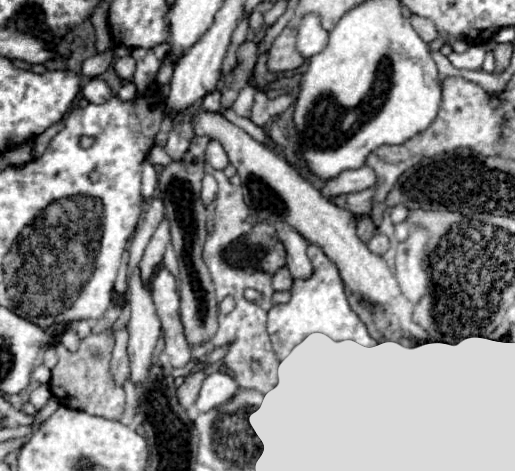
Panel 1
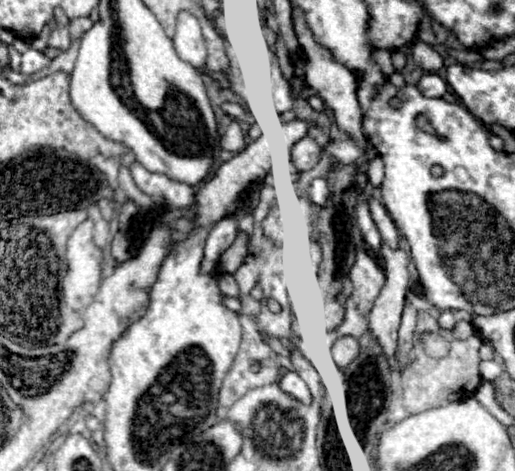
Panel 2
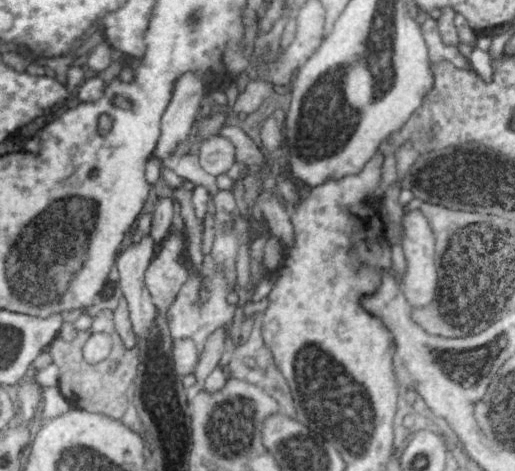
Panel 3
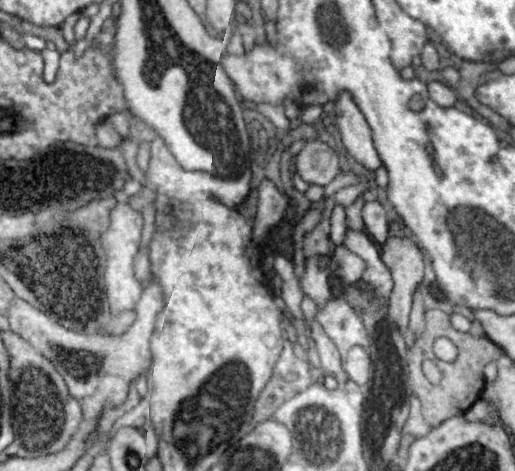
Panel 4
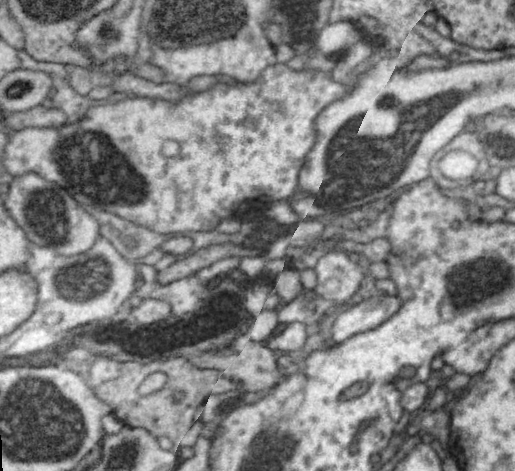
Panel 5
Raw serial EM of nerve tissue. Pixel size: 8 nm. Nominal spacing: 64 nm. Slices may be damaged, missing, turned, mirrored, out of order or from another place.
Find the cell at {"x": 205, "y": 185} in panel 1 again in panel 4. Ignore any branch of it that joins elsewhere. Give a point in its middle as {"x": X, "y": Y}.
{"x": 337, "y": 231}

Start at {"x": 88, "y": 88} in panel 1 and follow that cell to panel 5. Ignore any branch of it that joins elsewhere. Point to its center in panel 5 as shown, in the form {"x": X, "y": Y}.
{"x": 413, "y": 397}

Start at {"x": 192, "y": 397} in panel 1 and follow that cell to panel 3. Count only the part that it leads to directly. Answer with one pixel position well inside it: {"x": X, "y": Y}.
{"x": 213, "y": 352}

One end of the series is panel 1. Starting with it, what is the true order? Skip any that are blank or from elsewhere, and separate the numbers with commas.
1, 2, 3, 4, 5

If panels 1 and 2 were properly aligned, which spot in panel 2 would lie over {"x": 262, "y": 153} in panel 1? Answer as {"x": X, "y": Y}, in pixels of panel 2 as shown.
{"x": 245, "y": 155}

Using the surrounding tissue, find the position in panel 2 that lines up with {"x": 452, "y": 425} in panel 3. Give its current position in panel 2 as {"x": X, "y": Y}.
{"x": 47, "y": 430}

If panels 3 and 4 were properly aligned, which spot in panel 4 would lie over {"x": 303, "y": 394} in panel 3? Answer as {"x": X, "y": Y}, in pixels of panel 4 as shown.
{"x": 243, "y": 408}

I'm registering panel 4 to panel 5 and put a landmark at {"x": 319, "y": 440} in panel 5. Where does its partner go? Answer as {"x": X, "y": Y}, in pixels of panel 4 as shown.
{"x": 478, "y": 193}

